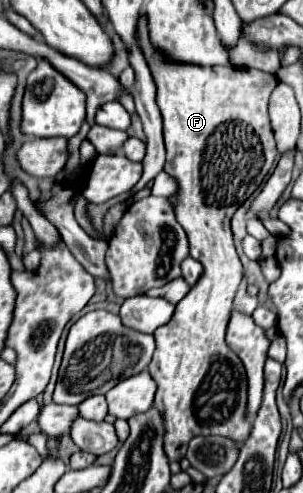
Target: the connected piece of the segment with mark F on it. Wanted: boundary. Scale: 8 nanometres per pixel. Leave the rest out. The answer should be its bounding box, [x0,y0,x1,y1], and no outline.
[136,18,276,462]

